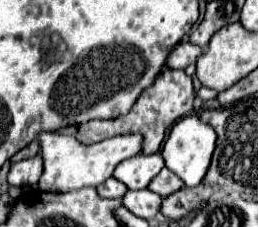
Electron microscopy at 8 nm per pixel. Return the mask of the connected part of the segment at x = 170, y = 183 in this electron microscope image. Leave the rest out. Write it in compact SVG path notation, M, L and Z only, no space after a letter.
M162 169L156 177L154 177L154 183L150 183L150 191L162 195L162 197L168 197L172 193L176 193L178 189L182 189L182 179L178 179L174 173L170 173L170 169Z

